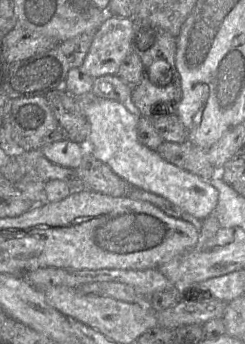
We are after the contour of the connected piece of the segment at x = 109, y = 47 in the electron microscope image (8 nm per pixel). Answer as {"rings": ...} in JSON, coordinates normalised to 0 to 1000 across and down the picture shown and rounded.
{"rings":[[[449,47],[384,96],[380,122],[322,195],[384,230],[473,218],[490,186],[539,151],[543,52]]]}

